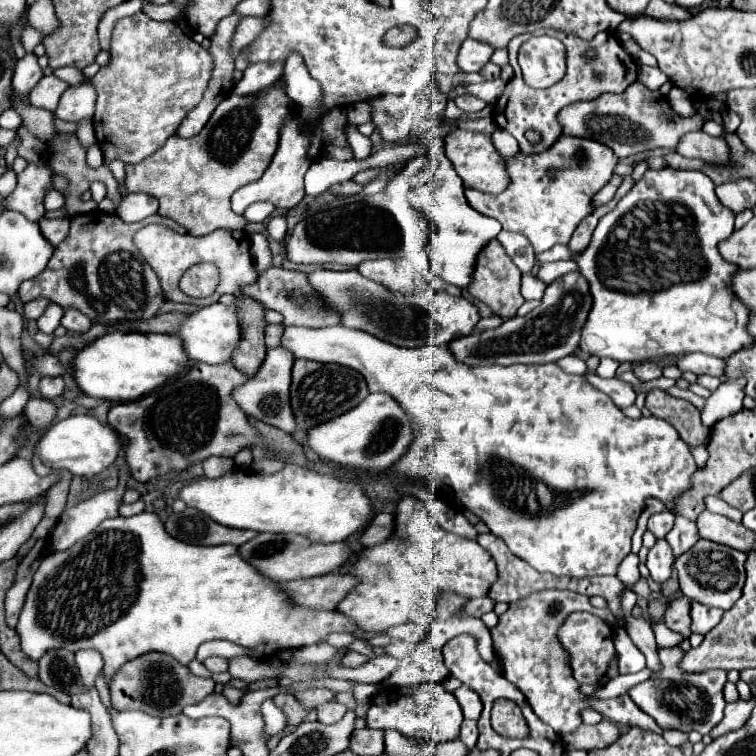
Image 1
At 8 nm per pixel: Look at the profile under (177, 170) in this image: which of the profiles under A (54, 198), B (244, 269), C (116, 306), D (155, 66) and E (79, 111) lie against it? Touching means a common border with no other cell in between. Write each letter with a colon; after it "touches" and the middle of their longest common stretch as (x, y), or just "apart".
A: apart
B: touches (215, 230)
C: touches (173, 220)
D: touches (151, 153)
E: apart

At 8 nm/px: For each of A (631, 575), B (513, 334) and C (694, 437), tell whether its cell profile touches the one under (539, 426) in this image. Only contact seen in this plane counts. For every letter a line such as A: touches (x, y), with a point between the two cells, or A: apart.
A: touches (621, 561)
B: touches (493, 364)
C: touches (673, 428)

